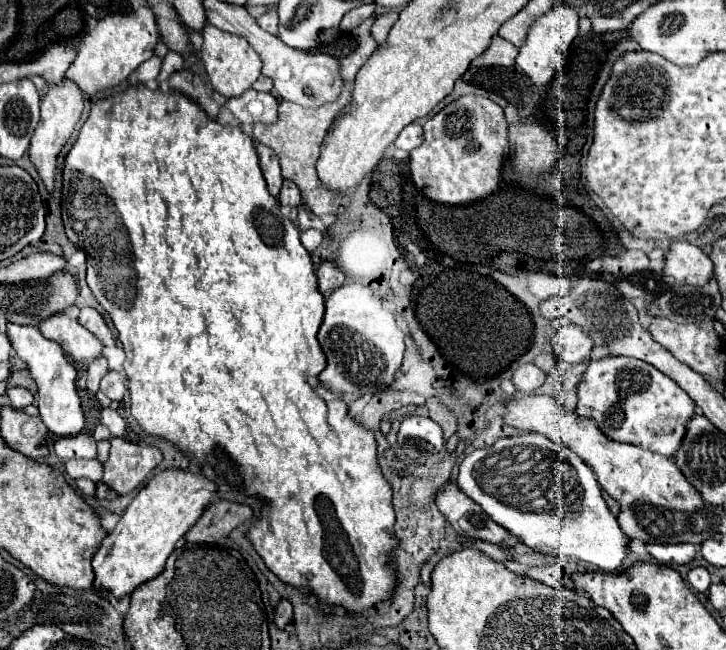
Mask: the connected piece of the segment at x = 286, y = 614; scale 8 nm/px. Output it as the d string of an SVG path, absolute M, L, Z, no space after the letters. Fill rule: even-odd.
M282 599L282 601L280 601L280 605L276 607L276 617L274 617L274 623L276 623L276 627L284 629L290 621L292 621L292 603Z

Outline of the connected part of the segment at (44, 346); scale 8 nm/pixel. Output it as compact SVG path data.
M10 323L6 333L10 337L12 349L16 351L16 355L22 361L26 361L26 365L38 385L38 409L40 409L42 423L56 437L78 435L84 429L84 413L80 407L80 397L76 393L78 373L72 367L72 363L68 361L68 357L64 357L64 351L54 341L48 341L40 333L38 327L24 327L24 325Z

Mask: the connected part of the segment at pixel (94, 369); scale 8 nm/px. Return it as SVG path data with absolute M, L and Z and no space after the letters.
M98 357L96 361L92 361L88 365L88 385L86 385L86 389L90 393L96 393L98 391L98 383L104 377L106 371L108 371L108 365L106 365L106 359L104 357Z

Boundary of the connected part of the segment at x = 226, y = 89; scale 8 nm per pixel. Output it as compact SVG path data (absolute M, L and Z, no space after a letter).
M210 23L204 27L202 35L204 35L202 61L204 61L208 85L212 85L212 89L216 89L218 93L222 93L228 99L230 97L238 97L246 89L250 89L252 83L260 77L260 65L262 65L262 61L260 61L258 53L248 45L248 41L244 41L238 35L220 31L220 29L216 29Z

